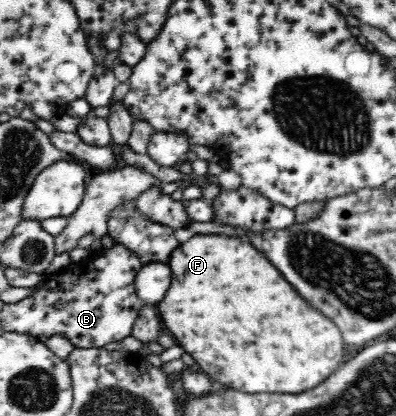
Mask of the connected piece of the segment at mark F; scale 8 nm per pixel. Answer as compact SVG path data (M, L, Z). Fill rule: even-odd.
M197 234L187 242L180 243L177 250L173 250L173 254L169 256L168 265L171 274L173 274L173 282L171 282L171 288L165 292L163 300L156 305L162 325L169 330L170 334L173 332L177 342L197 360L197 364L201 364L201 368L209 376L219 380L221 384L227 384L235 390L243 390L243 392L251 392L251 394L257 394L257 392L299 394L299 392L305 392L305 390L311 390L311 388L319 386L323 380L327 380L327 376L331 376L345 362L345 344L343 344L341 330L327 316L323 316L323 312L311 308L309 302L305 302L295 292L295 288L283 278L283 274L248 240L242 237L228 237L227 235Z

